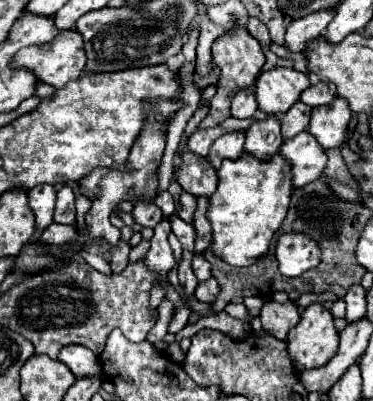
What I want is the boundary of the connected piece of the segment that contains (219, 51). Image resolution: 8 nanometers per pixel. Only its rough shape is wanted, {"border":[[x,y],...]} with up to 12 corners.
{"border":[[246,30],[212,46],[216,96],[198,128],[230,118],[236,92],[254,86],[264,52]]}

